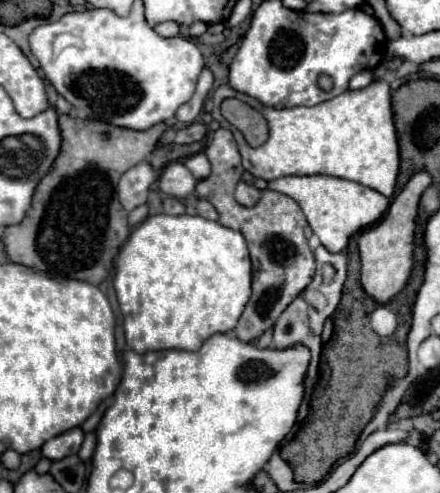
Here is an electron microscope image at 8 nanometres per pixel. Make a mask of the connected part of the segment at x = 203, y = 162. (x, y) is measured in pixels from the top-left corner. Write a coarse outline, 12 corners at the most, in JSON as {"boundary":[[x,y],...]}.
{"boundary":[[202,152],[188,156],[184,166],[196,180],[210,174],[210,162]]}

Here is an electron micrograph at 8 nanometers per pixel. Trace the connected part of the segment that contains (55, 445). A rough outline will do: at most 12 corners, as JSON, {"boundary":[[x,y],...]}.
{"boundary":[[82,428],[48,440],[42,454],[60,460],[76,454],[84,440]]}

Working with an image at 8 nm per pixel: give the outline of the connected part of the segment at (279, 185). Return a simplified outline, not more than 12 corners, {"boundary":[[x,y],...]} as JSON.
{"boundary":[[282,176],[328,252],[346,250],[390,200],[344,178]]}

